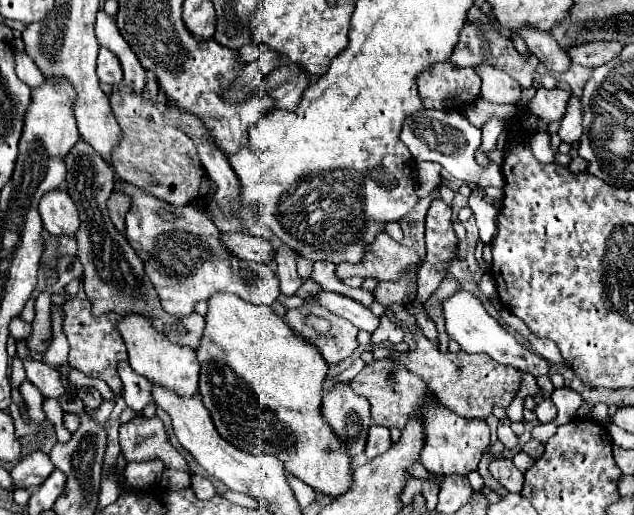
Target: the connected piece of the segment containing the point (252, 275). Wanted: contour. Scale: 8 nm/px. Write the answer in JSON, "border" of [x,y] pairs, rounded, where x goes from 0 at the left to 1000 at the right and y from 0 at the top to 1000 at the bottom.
{"border":[[[181,344],[181,355],[188,359],[188,367],[194,367],[197,375],[203,375],[210,383],[210,402],[207,402],[207,410],[197,421],[197,460],[200,460],[200,468],[207,472],[207,480],[216,491],[226,487],[226,491],[235,495],[235,503],[226,507],[229,530],[238,542],[238,550],[244,553],[244,565],[251,569],[254,592],[257,592],[257,600],[263,608],[270,608],[276,616],[301,612],[301,608],[308,608],[308,588],[330,584],[330,577],[336,569],[345,569],[345,565],[368,569],[368,573],[380,577],[380,581],[386,581],[393,588],[402,588],[402,592],[431,592],[437,584],[443,565],[440,565],[440,542],[437,542],[431,518],[368,499],[368,491],[349,468],[349,449],[323,417],[317,417],[314,406],[308,406],[304,398],[282,402],[282,417],[285,421],[276,425],[273,433],[263,433],[248,414],[254,402],[263,402],[260,390],[244,386],[235,375],[222,371],[222,367],[197,355],[197,351],[188,351],[188,344]]]}

